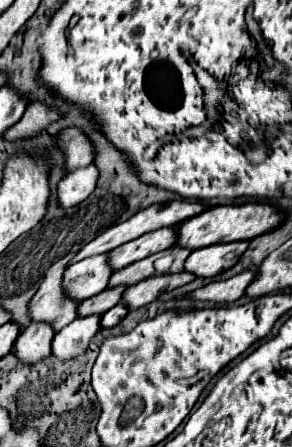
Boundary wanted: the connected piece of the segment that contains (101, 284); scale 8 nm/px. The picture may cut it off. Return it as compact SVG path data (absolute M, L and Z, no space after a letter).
M108 253L94 255L88 259L82 259L78 263L72 263L64 275L66 293L74 295L74 299L78 299L78 301L98 295L100 291L104 291L108 287L112 273L114 273L114 269L108 263Z

